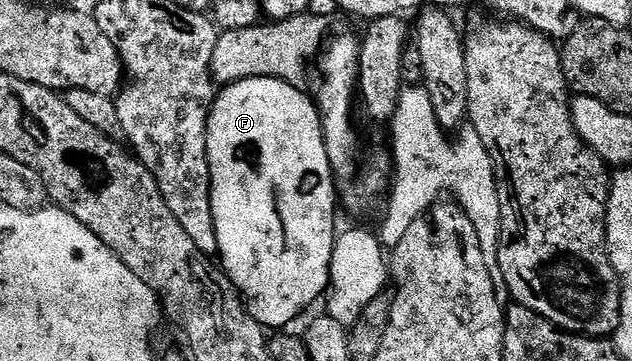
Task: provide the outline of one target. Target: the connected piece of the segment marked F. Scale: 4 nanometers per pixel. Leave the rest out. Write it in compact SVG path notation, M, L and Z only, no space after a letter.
M255 77L249 80L239 80L220 88L214 98L213 107L209 110L208 153L209 172L213 181L212 209L217 230L217 249L219 263L233 286L237 288L245 300L252 315L266 329L285 329L292 319L297 319L317 298L324 296L330 290L329 266L332 263L333 246L337 244L339 226L337 227L337 207L339 211L339 184L331 169L331 157L327 153L325 134L321 124L321 112L317 110L316 102L305 96L306 92L299 87L284 83L283 80Z

